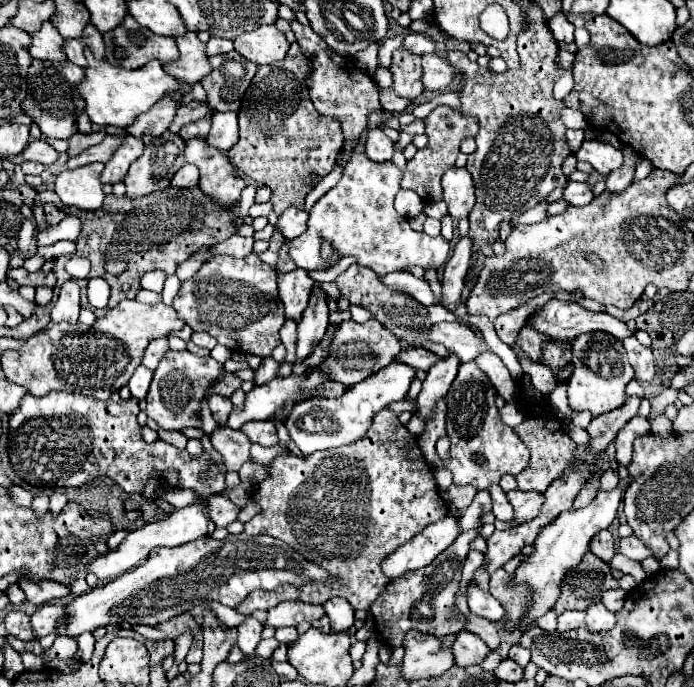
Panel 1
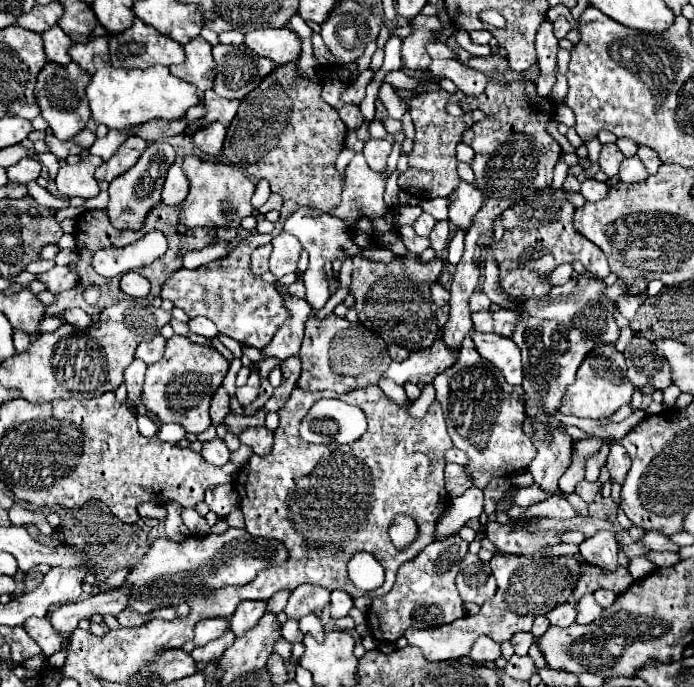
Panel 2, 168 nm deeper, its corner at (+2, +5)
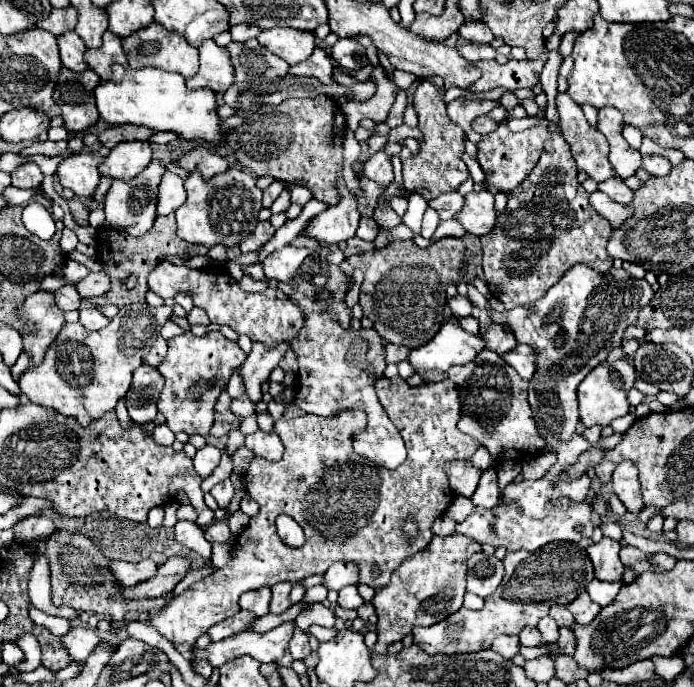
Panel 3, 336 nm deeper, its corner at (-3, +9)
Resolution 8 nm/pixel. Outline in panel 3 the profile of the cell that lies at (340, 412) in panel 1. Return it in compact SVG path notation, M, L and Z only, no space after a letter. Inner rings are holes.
M450 315L428 345L414 349L414 369L448 371L454 365L472 361L480 349L484 349L484 341L478 335L466 333L454 315Z

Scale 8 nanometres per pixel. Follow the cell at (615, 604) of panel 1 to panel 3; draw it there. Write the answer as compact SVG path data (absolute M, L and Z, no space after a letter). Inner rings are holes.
M592 579L592 581L588 583L586 591L588 591L588 595L592 597L592 601L596 601L596 603L602 605L602 607L606 607L606 605L610 605L610 603L616 599L620 587L622 587L620 581L616 581L616 583L608 583L608 581Z

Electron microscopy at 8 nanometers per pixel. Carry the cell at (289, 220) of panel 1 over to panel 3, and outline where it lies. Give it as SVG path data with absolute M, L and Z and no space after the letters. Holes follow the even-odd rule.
M338 175L336 188L342 196L340 205L328 207L326 211L312 217L306 225L308 237L312 237L316 241L322 241L326 245L340 243L340 241L346 241L346 239L354 237L356 229L358 229L358 221L360 221L360 211L358 211L356 197L350 195L342 175Z

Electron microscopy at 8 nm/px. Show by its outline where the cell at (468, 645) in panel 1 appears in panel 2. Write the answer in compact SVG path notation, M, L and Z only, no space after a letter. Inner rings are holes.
M479 637L471 649L471 657L475 661L495 661L501 657L501 645L489 637Z

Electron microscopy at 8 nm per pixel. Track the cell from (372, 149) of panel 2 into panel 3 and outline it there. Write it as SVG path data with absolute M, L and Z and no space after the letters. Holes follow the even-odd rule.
M376 151L364 165L364 175L380 185L388 185L394 175L392 175L392 163L390 157L384 151Z

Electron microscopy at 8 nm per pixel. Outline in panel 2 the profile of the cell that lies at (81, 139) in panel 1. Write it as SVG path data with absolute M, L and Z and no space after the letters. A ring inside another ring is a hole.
M55 135L53 137L47 137L45 143L47 143L47 149L55 157L59 157L59 159L67 159L71 155L79 155L81 153L81 147L79 145L75 145L73 141L59 141Z

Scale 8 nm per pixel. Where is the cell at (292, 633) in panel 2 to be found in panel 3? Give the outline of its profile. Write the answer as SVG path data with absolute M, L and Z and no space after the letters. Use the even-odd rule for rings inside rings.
M294 627L294 635L292 635L292 639L290 639L290 653L292 653L292 657L294 659L304 659L306 655L310 655L310 645L308 645L308 635L302 631L302 629L298 629L298 627Z

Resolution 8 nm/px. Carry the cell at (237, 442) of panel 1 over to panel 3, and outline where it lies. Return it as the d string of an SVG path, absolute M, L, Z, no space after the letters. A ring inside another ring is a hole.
M204 445L194 455L194 469L200 473L200 477L208 477L212 469L218 467L220 457L222 457L222 451L216 445Z

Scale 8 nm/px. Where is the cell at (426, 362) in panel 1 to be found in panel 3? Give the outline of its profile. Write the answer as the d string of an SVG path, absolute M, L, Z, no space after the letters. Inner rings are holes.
M392 343L386 345L386 357L388 357L388 363L400 363L400 361L408 359L408 355L410 355L410 349L404 347L404 345L392 345Z

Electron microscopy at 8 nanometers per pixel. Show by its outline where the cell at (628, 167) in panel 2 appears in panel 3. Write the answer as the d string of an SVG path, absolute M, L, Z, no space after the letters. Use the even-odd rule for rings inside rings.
M644 155L642 157L642 169L648 171L650 175L654 177L662 177L662 175L668 175L672 165L666 157L660 157L660 155Z

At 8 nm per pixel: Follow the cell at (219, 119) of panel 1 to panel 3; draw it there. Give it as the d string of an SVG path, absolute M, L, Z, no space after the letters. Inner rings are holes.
M200 143L198 147L194 147L188 155L184 155L178 165L182 165L188 171L200 171L204 179L216 175L216 173L224 173L224 169L228 169L228 161L218 153L218 151L210 151L204 143Z

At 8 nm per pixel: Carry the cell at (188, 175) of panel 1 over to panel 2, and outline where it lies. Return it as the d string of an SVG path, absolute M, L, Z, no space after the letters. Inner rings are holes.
M171 165L167 179L165 179L165 185L163 185L161 201L169 207L177 207L187 197L187 191L189 191L189 183L187 183L183 169L179 165Z

